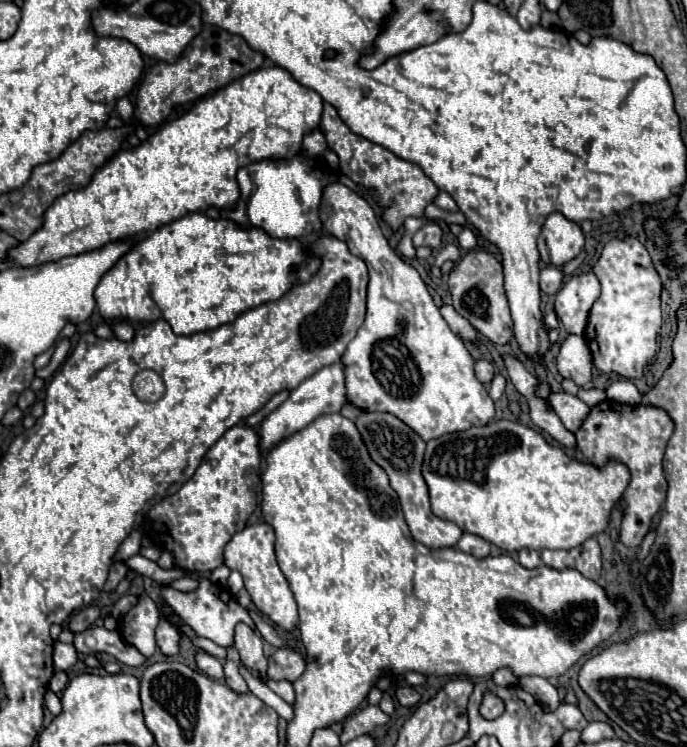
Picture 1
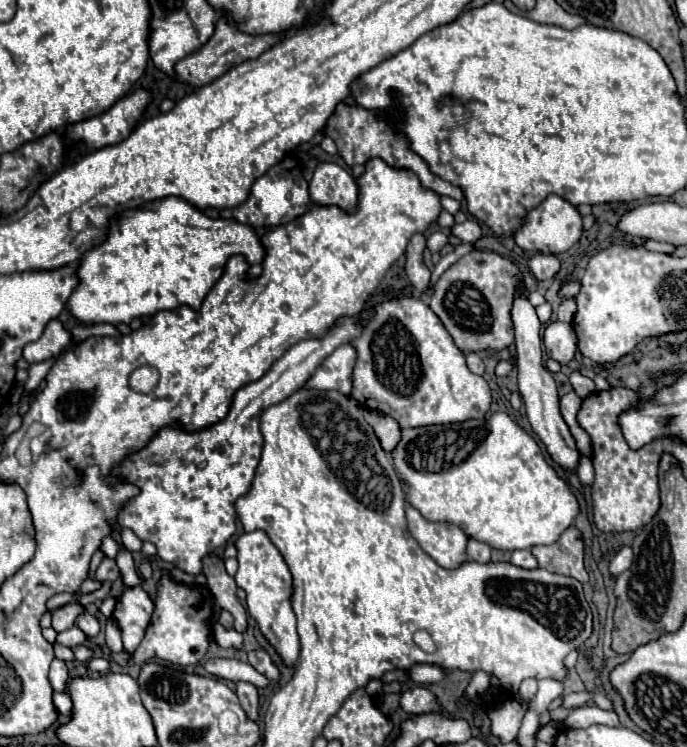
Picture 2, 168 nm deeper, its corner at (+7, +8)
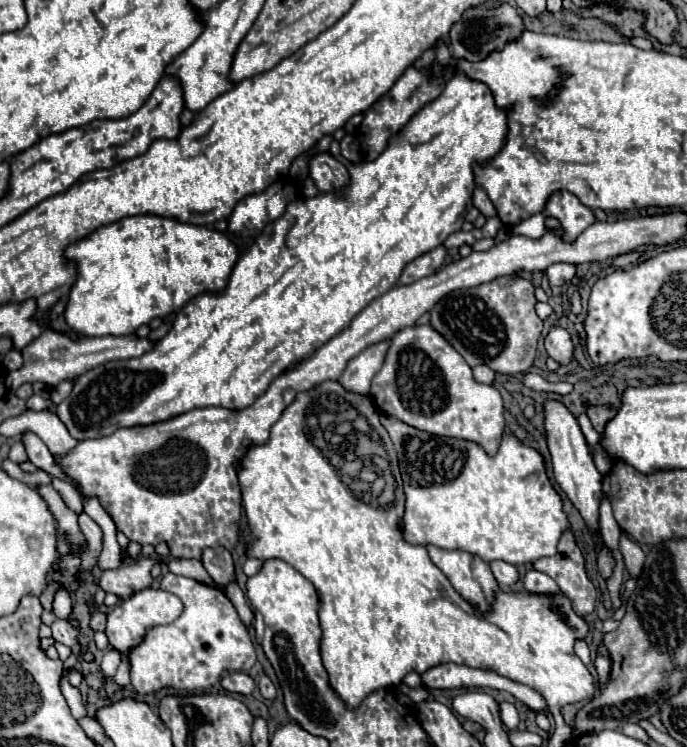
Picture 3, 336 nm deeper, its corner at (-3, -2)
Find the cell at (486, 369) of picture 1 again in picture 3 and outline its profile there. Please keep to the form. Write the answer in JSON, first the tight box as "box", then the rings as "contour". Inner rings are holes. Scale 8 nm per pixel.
{"box":[472,365,496,385],"contour":[[[478,365],[472,371],[474,371],[474,379],[478,383],[486,383],[486,385],[490,385],[494,381],[494,375],[496,375],[488,365]]]}

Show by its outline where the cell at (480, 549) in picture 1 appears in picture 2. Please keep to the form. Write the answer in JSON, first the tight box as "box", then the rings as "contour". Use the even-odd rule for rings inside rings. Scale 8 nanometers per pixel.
{"box":[466,539,490,563],"contour":[[[468,539],[466,543],[466,553],[472,561],[478,561],[478,563],[488,563],[490,561],[490,551],[488,551],[488,545],[482,543],[482,541],[476,541],[476,539]]]}

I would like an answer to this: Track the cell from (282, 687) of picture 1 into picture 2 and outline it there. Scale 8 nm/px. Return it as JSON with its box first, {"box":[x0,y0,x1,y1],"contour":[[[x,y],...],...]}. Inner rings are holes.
{"box":[204,657,270,689],"contour":[[[214,657],[214,659],[208,659],[204,663],[204,669],[208,673],[220,677],[220,679],[248,681],[248,683],[252,683],[256,687],[262,687],[262,689],[270,687],[270,681],[262,673],[258,673],[252,665],[236,661],[236,659],[218,659],[218,657]]]}

